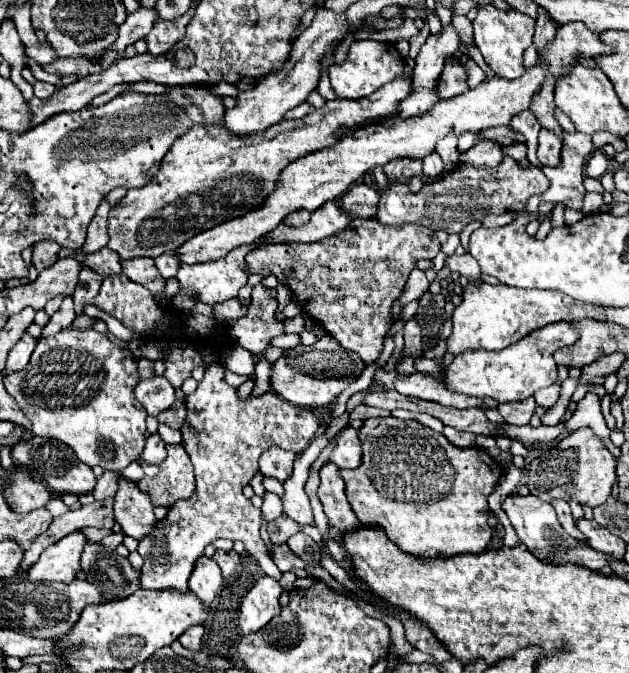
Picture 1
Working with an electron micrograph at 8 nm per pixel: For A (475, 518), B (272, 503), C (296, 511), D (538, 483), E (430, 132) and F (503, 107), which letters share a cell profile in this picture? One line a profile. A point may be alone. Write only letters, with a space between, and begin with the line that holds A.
A
B
C
D
E F

